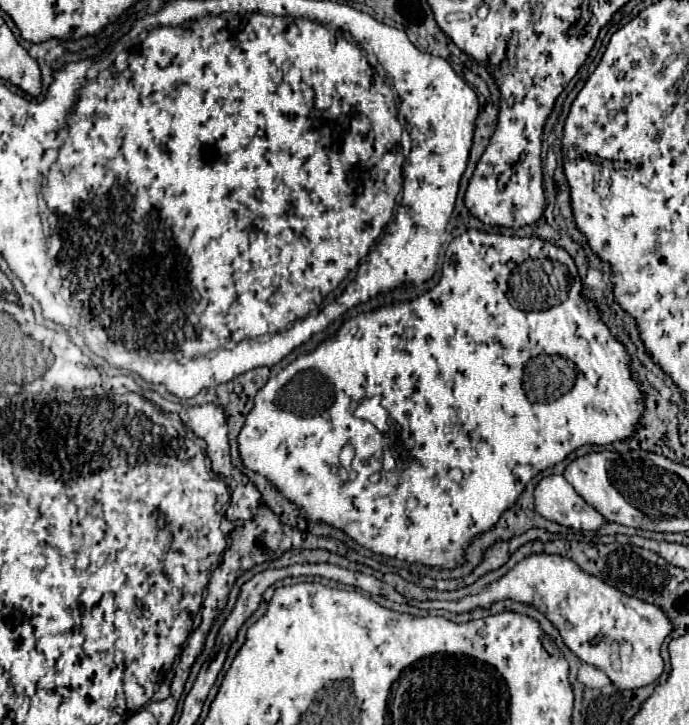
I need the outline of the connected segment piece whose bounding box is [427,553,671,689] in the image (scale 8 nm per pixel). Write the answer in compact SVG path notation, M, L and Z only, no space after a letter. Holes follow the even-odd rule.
M531 555L515 565L497 583L491 583L483 593L465 597L461 601L431 601L427 609L443 609L453 615L469 613L473 609L489 609L497 601L513 599L517 603L533 605L543 613L561 633L563 643L583 661L601 669L617 689L637 689L655 683L663 673L663 659L659 655L663 639L671 633L671 623L659 607L643 603L635 597L623 595L601 579L579 571L571 559L559 555ZM613 647L619 647L619 663L613 665Z

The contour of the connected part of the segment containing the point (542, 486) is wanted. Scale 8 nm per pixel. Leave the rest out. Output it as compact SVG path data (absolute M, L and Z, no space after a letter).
M563 475L541 479L535 489L535 511L545 519L575 531L599 531L607 519L591 507Z

